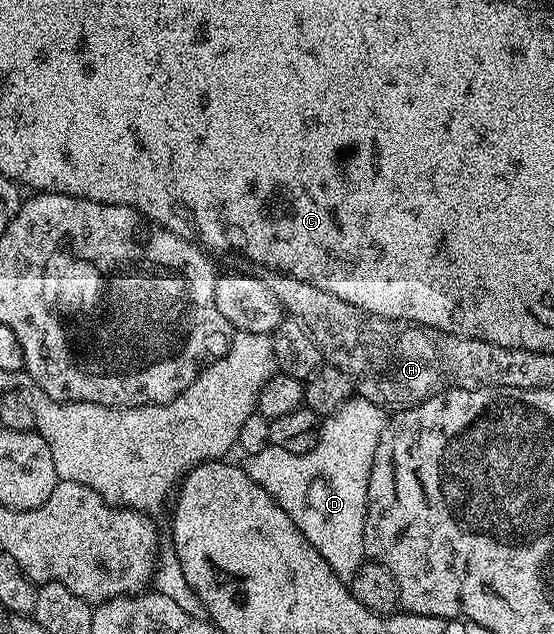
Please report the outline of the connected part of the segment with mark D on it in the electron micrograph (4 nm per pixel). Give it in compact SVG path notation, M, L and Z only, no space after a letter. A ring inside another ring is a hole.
M350 396L334 414L328 415L322 421L321 435L317 437L317 443L306 454L287 452L278 446L268 445L263 448L263 452L248 455L247 461L249 463L244 463L243 466L245 474L251 476L251 480L255 480L255 484L259 484L259 488L263 488L263 492L267 492L271 496L271 500L275 500L275 504L279 504L279 508L283 508L283 512L287 512L287 516L291 516L295 528L299 528L299 532L303 532L303 536L307 536L307 540L313 545L315 552L319 552L319 556L323 556L323 560L327 560L327 564L331 564L335 576L339 576L342 582L346 584L353 581L357 570L360 569L362 563L367 558L365 545L363 544L363 528L365 527L365 517L367 516L367 488L369 487L369 477L371 476L373 461L375 460L375 448L379 448L379 436L383 436L383 428L386 421L387 414L382 407L371 404L371 400L367 400L366 398Z

